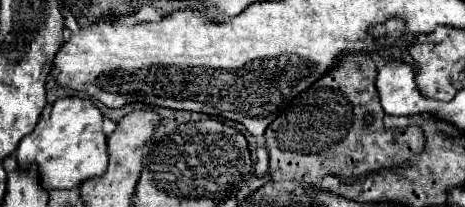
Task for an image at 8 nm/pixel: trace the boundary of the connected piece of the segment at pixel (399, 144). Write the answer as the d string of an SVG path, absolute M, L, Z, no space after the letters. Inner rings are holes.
M347 53L347 57L339 57L339 65L325 73L319 81L309 85L295 101L289 113L285 113L283 121L273 121L267 127L265 139L269 149L269 175L271 181L287 181L293 179L307 187L317 187L325 175L335 175L341 179L359 177L377 169L401 165L423 149L425 137L419 127L407 127L403 131L391 131L383 125L383 109L379 103L379 95L375 89L377 65L371 57L363 57L361 53ZM367 117L373 117L373 123L367 123Z

